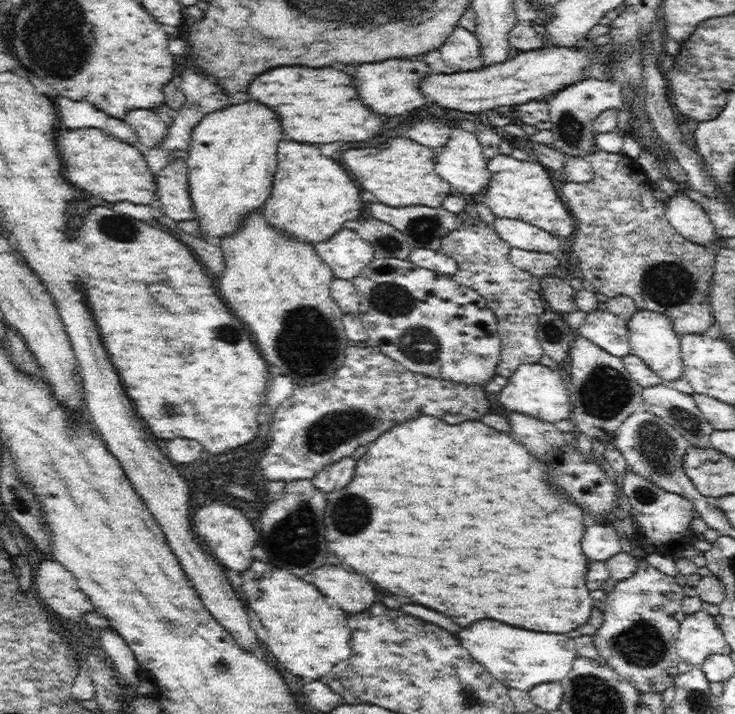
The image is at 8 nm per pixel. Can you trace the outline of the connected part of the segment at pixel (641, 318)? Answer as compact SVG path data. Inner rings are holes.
M638 309L627 321L629 330L630 346L632 354L639 356L658 377L662 377L662 382L670 384L680 378L683 374L683 360L680 350L681 337L670 317L664 313L653 310Z

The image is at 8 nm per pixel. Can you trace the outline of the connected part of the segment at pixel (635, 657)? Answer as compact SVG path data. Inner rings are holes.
M644 558L637 559L634 576L619 580L607 593L603 622L593 634L593 643L601 660L639 693L662 693L673 686L681 661L676 646L681 622L674 614L680 610L685 592L674 576L650 566Z

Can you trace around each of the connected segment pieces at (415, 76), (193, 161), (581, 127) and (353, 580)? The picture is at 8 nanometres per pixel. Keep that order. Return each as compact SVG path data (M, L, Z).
M390 58L386 62L378 62L378 64L358 66L356 76L354 76L354 84L356 84L358 94L364 100L364 104L370 106L374 112L380 112L386 116L404 114L408 110L411 111L426 104L428 98L420 90L420 82L433 72L426 61L422 58L420 60L418 58L414 58L414 60L412 58Z
M254 100L216 109L193 128L186 160L188 184L206 236L221 239L232 234L244 214L264 206L276 172L276 146L280 140L282 124L278 114Z
M592 77L566 86L564 90L554 93L546 100L552 121L551 131L554 139L552 146L561 157L565 158L568 156L587 158L591 153L596 152L598 148L595 143L594 119L603 110L622 109L626 105L626 100L622 95L622 83L608 81L608 79L593 79Z
M324 564L312 574L314 574L314 584L320 588L320 592L332 596L340 604L340 608L344 608L350 614L366 610L374 604L376 588L356 570Z

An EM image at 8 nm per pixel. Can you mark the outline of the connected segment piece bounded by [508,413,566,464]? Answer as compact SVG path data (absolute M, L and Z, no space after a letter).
M510 413L508 421L512 424L514 436L520 438L522 444L544 464L555 460L554 448L564 450L566 446L563 433L555 428L554 423L544 423L520 413Z

